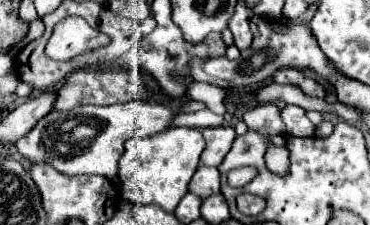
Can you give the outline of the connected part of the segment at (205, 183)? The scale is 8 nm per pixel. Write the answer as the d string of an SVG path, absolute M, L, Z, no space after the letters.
M198 166L196 174L190 180L188 190L200 198L208 198L216 192L220 192L220 174L218 168L210 168L210 166Z

